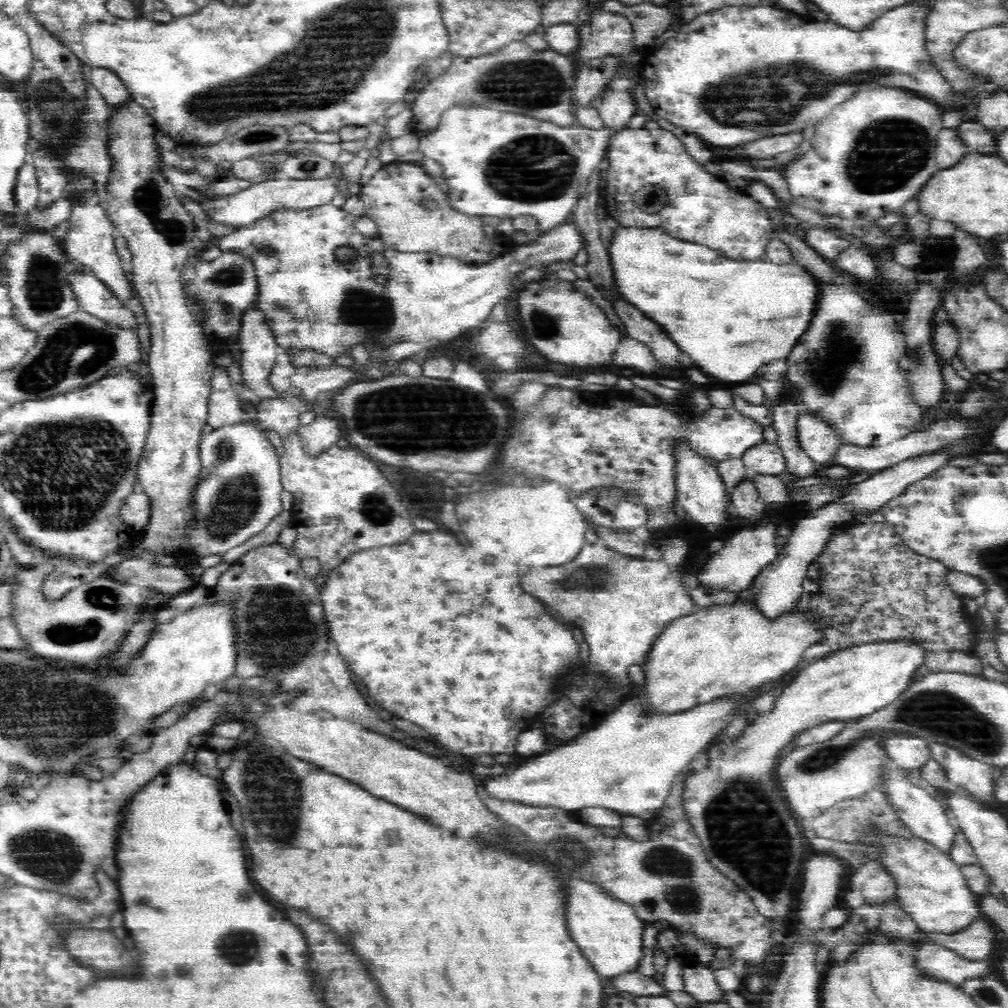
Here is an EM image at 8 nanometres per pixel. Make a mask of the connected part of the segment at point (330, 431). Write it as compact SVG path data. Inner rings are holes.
M318 414L307 426L300 427L304 447L308 451L321 451L342 437L342 426L336 416Z

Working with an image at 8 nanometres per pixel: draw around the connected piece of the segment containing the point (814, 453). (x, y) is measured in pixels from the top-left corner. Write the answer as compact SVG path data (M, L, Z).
M822 409L808 410L799 420L800 445L818 466L834 464L838 450L846 440L837 432L837 427L824 415Z

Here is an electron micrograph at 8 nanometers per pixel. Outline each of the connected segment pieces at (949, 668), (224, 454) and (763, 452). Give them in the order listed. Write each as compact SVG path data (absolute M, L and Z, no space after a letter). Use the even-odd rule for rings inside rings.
M926 650L925 655L926 660L928 660L926 666L928 666L932 671L960 672L980 676L980 674L984 672L984 668L986 668L986 664L982 662L982 659L964 654L963 652L934 652L934 654L930 654Z
M246 420L216 428L201 438L204 480L199 486L196 511L202 522L198 523L198 530L190 534L200 554L223 554L240 546L284 512L280 455L266 436L261 427Z
M766 441L744 454L743 465L748 474L778 476L787 472L787 460L782 449L777 444L769 444Z

